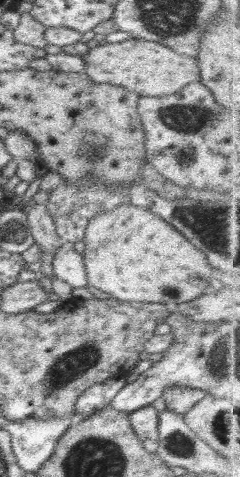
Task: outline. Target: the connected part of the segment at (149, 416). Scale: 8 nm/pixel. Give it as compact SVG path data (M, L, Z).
M152 405L138 408L129 413L129 420L134 433L140 438L148 452L156 453L159 442L159 412Z

